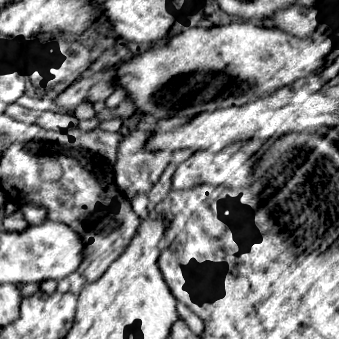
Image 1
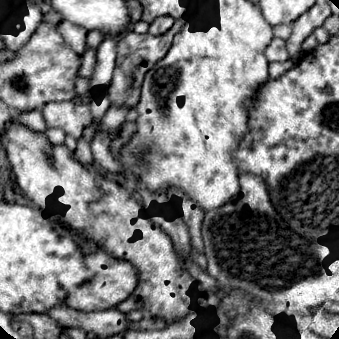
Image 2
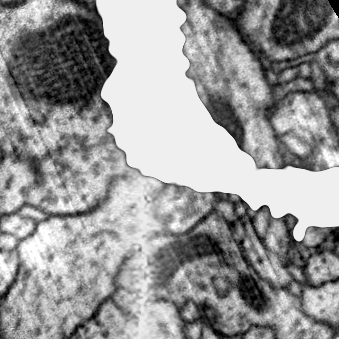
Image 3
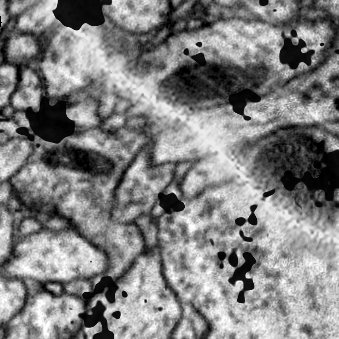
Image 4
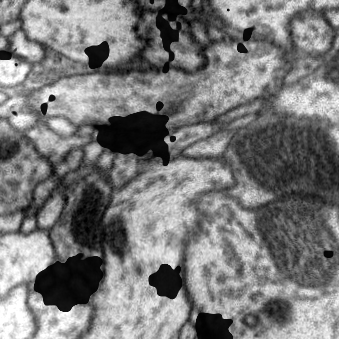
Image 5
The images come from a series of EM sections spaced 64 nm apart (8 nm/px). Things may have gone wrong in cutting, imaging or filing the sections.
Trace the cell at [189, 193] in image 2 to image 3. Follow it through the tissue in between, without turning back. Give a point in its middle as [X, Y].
[66, 266]

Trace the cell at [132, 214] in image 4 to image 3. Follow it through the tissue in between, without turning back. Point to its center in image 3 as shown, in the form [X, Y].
[187, 200]

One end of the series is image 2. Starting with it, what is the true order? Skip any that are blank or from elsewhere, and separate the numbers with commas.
2, 5, 3, 1, 4

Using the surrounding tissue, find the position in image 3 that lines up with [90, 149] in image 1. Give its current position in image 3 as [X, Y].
[219, 237]

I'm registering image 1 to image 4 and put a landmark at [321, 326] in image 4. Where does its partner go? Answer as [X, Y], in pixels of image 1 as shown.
[312, 323]

